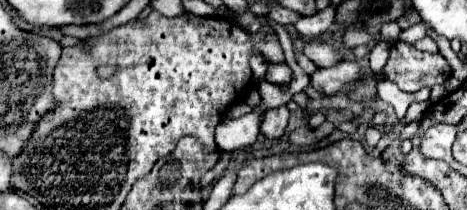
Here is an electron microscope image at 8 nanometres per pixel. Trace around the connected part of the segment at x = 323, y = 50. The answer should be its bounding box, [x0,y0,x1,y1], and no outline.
[304,42,338,68]

